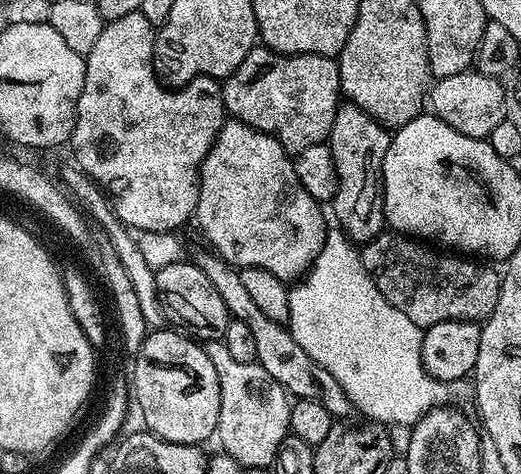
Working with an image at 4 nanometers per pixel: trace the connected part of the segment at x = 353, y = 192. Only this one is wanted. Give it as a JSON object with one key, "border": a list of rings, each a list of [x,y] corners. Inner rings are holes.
{"border":[[[341,101],[326,139],[326,144],[334,156],[334,168],[338,176],[336,194],[332,197],[330,209],[340,221],[337,222],[339,229],[343,230],[353,243],[369,242],[385,229],[382,164],[391,139],[389,127],[362,112],[362,108],[358,108],[354,103]]]}

